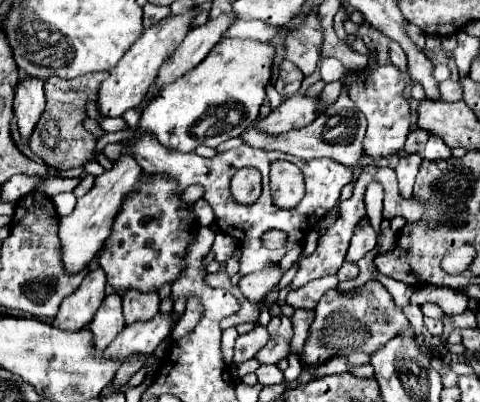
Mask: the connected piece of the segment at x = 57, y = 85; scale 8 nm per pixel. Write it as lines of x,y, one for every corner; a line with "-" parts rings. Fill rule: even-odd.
90,73
86,77
76,79
50,77
44,81
46,111
34,127
34,133
30,137
30,149
36,157
46,159
46,165
56,169
72,169
82,167
86,161
92,159
96,139
88,131
84,131
82,121
86,119
86,101
98,99
98,85
104,77
106,73

